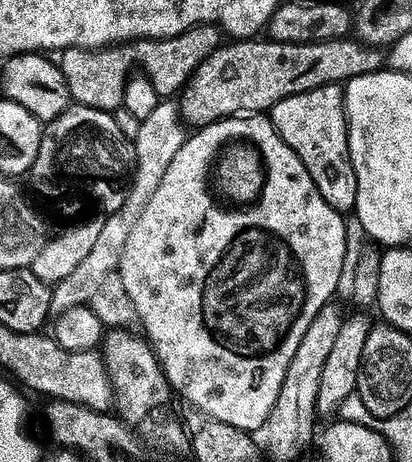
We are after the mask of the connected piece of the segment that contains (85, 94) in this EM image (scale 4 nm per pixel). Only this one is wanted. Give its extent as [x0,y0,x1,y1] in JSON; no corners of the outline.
[58,24,222,114]

